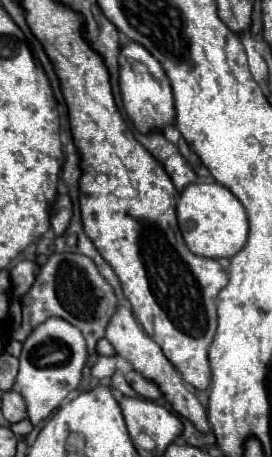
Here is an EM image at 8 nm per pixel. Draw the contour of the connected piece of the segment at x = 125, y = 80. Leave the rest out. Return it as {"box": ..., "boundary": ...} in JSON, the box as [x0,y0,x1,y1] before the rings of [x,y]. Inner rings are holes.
{"box":[119,41,175,133],"boundary":[[[129,41],[121,47],[119,87],[121,87],[121,95],[123,95],[123,107],[141,133],[149,133],[151,129],[163,129],[165,125],[173,123],[175,105],[173,105],[173,91],[171,91],[169,79],[161,67],[161,63],[157,63],[157,59],[153,59],[153,55],[149,55],[149,51],[145,51],[145,47],[141,47],[141,43]]]}

